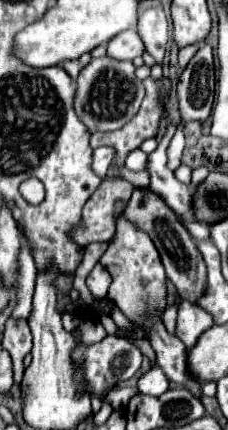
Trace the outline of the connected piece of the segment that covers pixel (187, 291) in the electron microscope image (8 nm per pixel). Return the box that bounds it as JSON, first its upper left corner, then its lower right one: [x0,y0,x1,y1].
[122,189,206,301]

